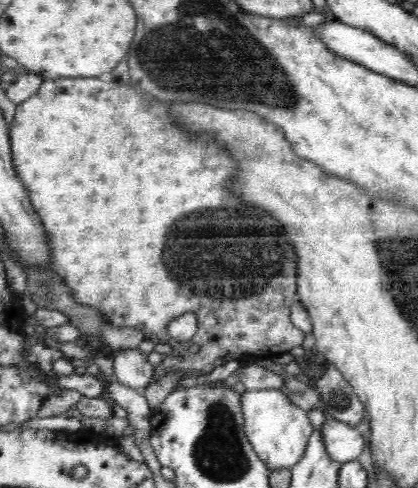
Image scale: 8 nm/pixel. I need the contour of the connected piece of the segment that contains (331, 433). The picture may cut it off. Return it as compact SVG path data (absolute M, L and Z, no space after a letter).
M327 418L321 426L321 436L327 454L338 463L358 458L366 446L358 427L338 419Z

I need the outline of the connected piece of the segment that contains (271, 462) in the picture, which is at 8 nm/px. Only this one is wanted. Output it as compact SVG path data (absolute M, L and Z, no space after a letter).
M262 389L244 391L241 394L244 419L244 432L258 452L262 461L268 465L269 471L290 469L304 456L312 425L307 412L290 401L289 396L280 389Z

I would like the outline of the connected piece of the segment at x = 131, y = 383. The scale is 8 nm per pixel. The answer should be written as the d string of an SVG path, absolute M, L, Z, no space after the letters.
M138 348L118 350L113 358L113 373L122 384L139 390L145 389L155 374L148 355Z

